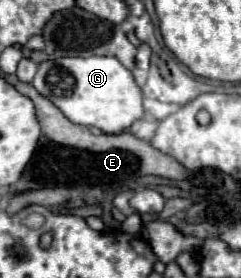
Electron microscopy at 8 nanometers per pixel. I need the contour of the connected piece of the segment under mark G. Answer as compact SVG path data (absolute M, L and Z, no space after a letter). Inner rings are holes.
M61 57L39 63L33 87L53 101L63 115L85 127L97 127L103 133L121 133L133 121L143 117L143 95L129 69L113 57Z

